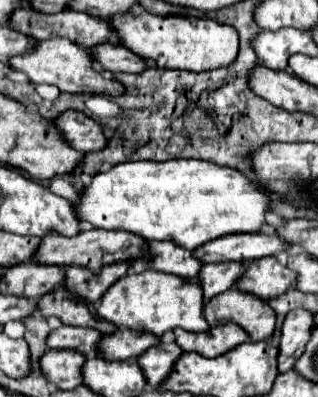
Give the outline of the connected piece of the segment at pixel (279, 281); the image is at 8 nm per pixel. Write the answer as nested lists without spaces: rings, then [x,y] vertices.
[[[276,257],[256,259],[252,263],[244,263],[244,267],[246,267],[246,275],[236,283],[236,287],[250,291],[264,301],[284,295],[296,283],[296,273],[280,265]]]

